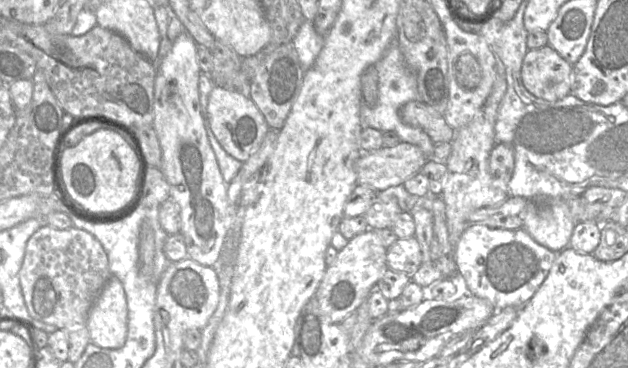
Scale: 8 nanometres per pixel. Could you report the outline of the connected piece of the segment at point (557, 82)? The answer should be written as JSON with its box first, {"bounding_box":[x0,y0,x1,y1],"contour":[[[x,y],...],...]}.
{"bounding_box":[521,45,573,101],"contour":[[[549,45],[528,49],[521,66],[521,80],[524,87],[535,97],[547,101],[564,98],[571,92],[573,64],[563,59]]]}

